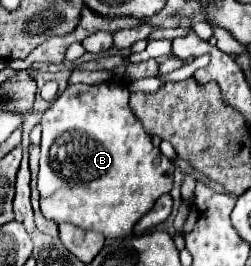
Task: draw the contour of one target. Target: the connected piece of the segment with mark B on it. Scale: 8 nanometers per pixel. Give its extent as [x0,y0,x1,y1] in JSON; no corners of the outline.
[39,81,173,237]

